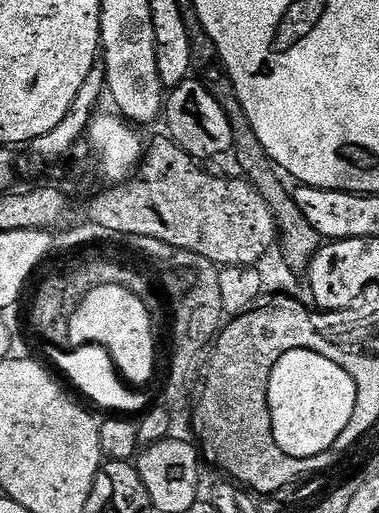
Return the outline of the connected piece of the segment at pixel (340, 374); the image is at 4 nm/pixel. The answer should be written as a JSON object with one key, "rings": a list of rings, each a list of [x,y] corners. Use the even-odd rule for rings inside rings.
{"rings":[[[309,349],[290,350],[272,370],[269,404],[277,446],[293,458],[309,459],[334,449],[341,430],[345,430],[349,418],[353,418],[357,386],[337,362],[329,362]]]}

